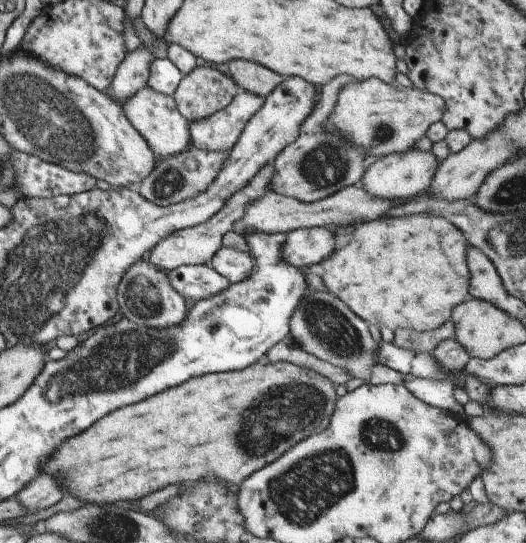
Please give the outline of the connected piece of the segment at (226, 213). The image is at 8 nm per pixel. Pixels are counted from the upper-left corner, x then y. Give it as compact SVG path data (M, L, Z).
M272 161L264 163L260 170L255 172L251 180L223 202L221 209L213 217L210 217L205 223L195 227L180 229L178 232L172 233L165 239L158 241L151 248L148 260L157 269L164 272L171 271L179 266L208 265L213 254L222 246L223 235L234 229L234 223L241 219L241 216L245 213L246 206L269 191L270 180L273 175L274 167L272 166Z

